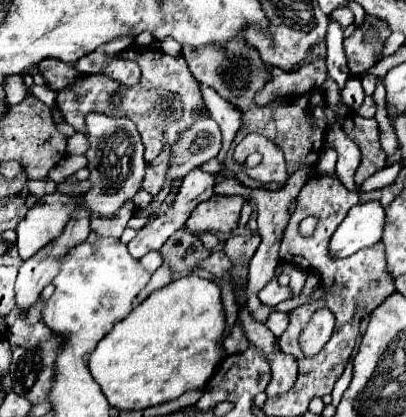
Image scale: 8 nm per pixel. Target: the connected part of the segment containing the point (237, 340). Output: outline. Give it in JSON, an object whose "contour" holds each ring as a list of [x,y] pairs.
{"contour":[[[235,324],[233,332],[223,340],[223,346],[227,350],[227,354],[237,354],[237,352],[245,352],[249,348],[249,340],[245,338],[243,330],[239,324]]]}

